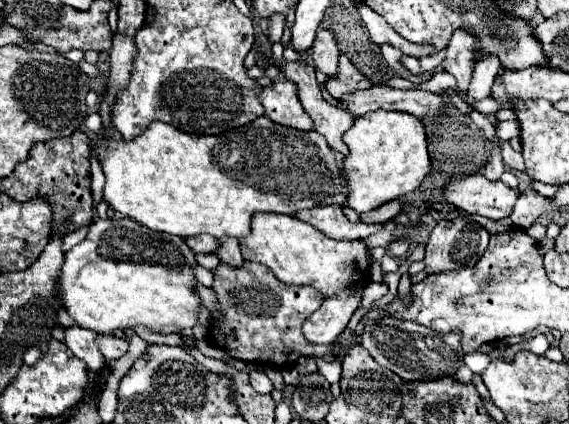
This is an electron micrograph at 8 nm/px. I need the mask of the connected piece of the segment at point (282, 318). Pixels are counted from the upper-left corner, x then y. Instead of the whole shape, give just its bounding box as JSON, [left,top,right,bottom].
[206,260,358,368]

